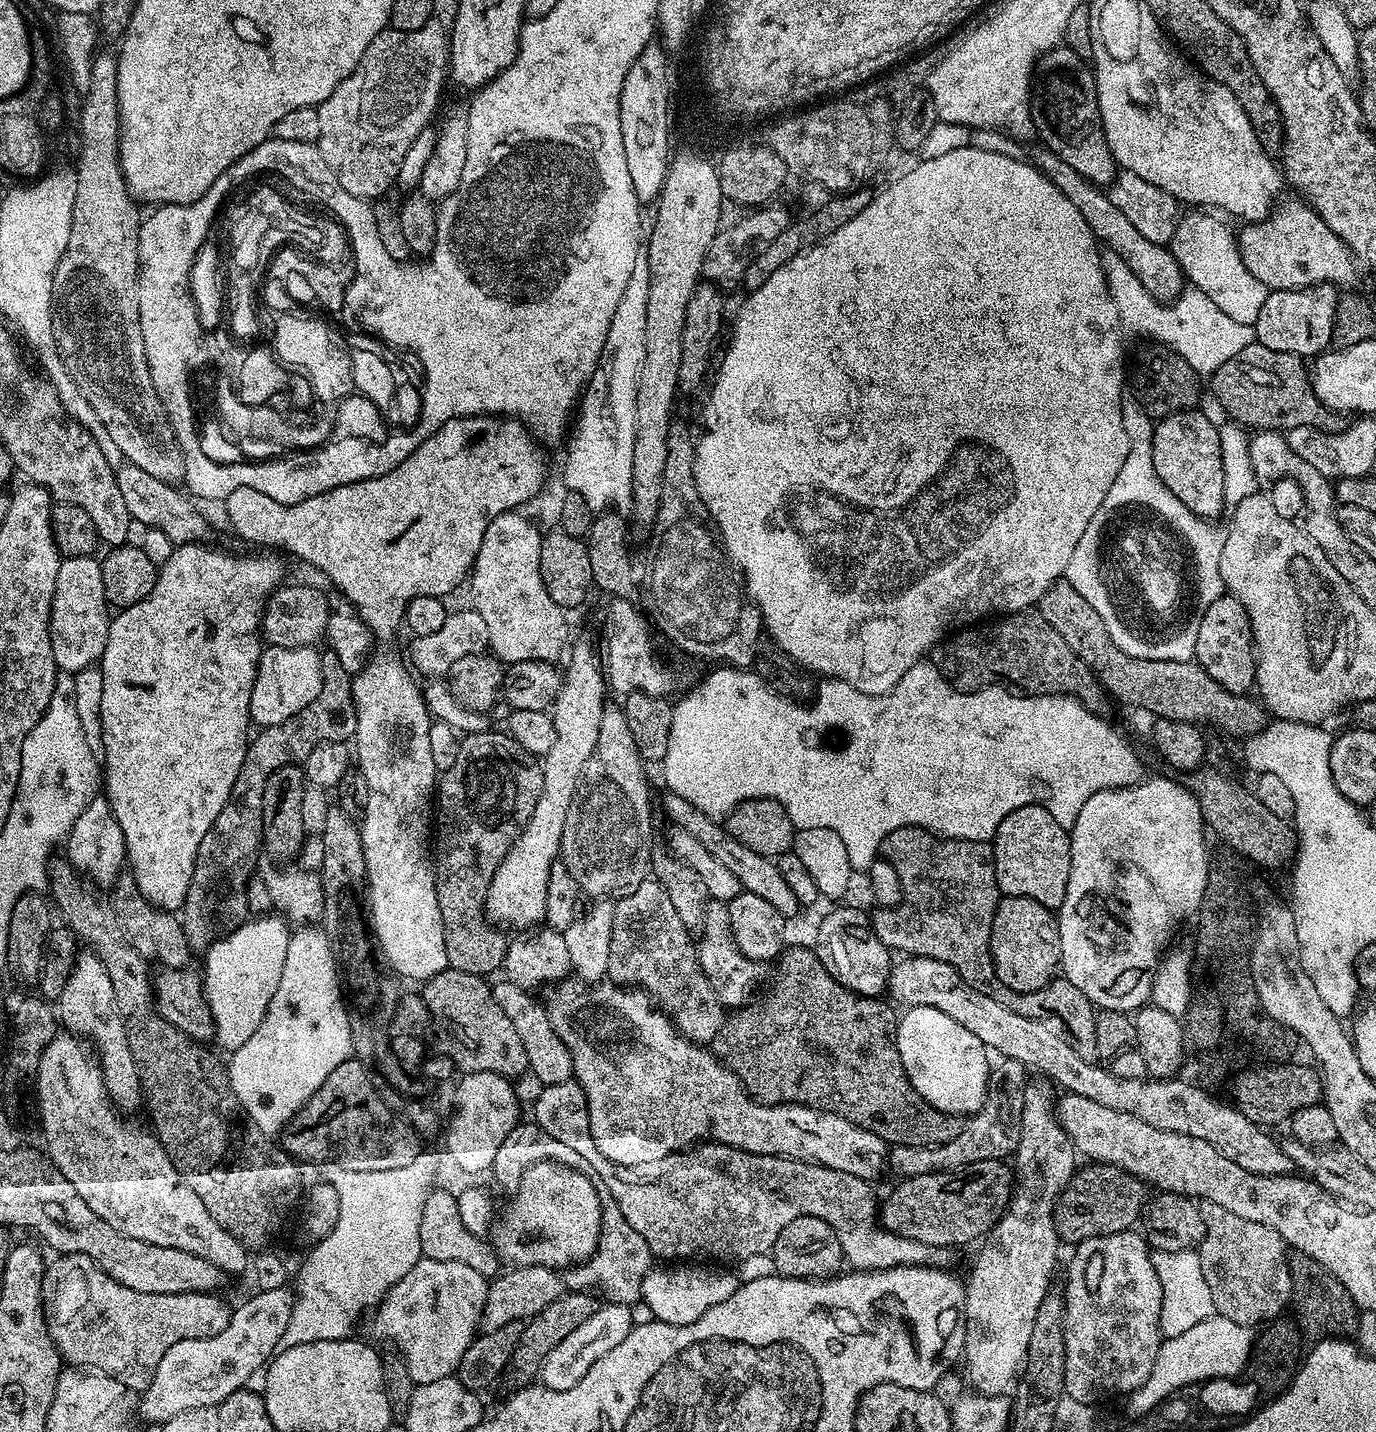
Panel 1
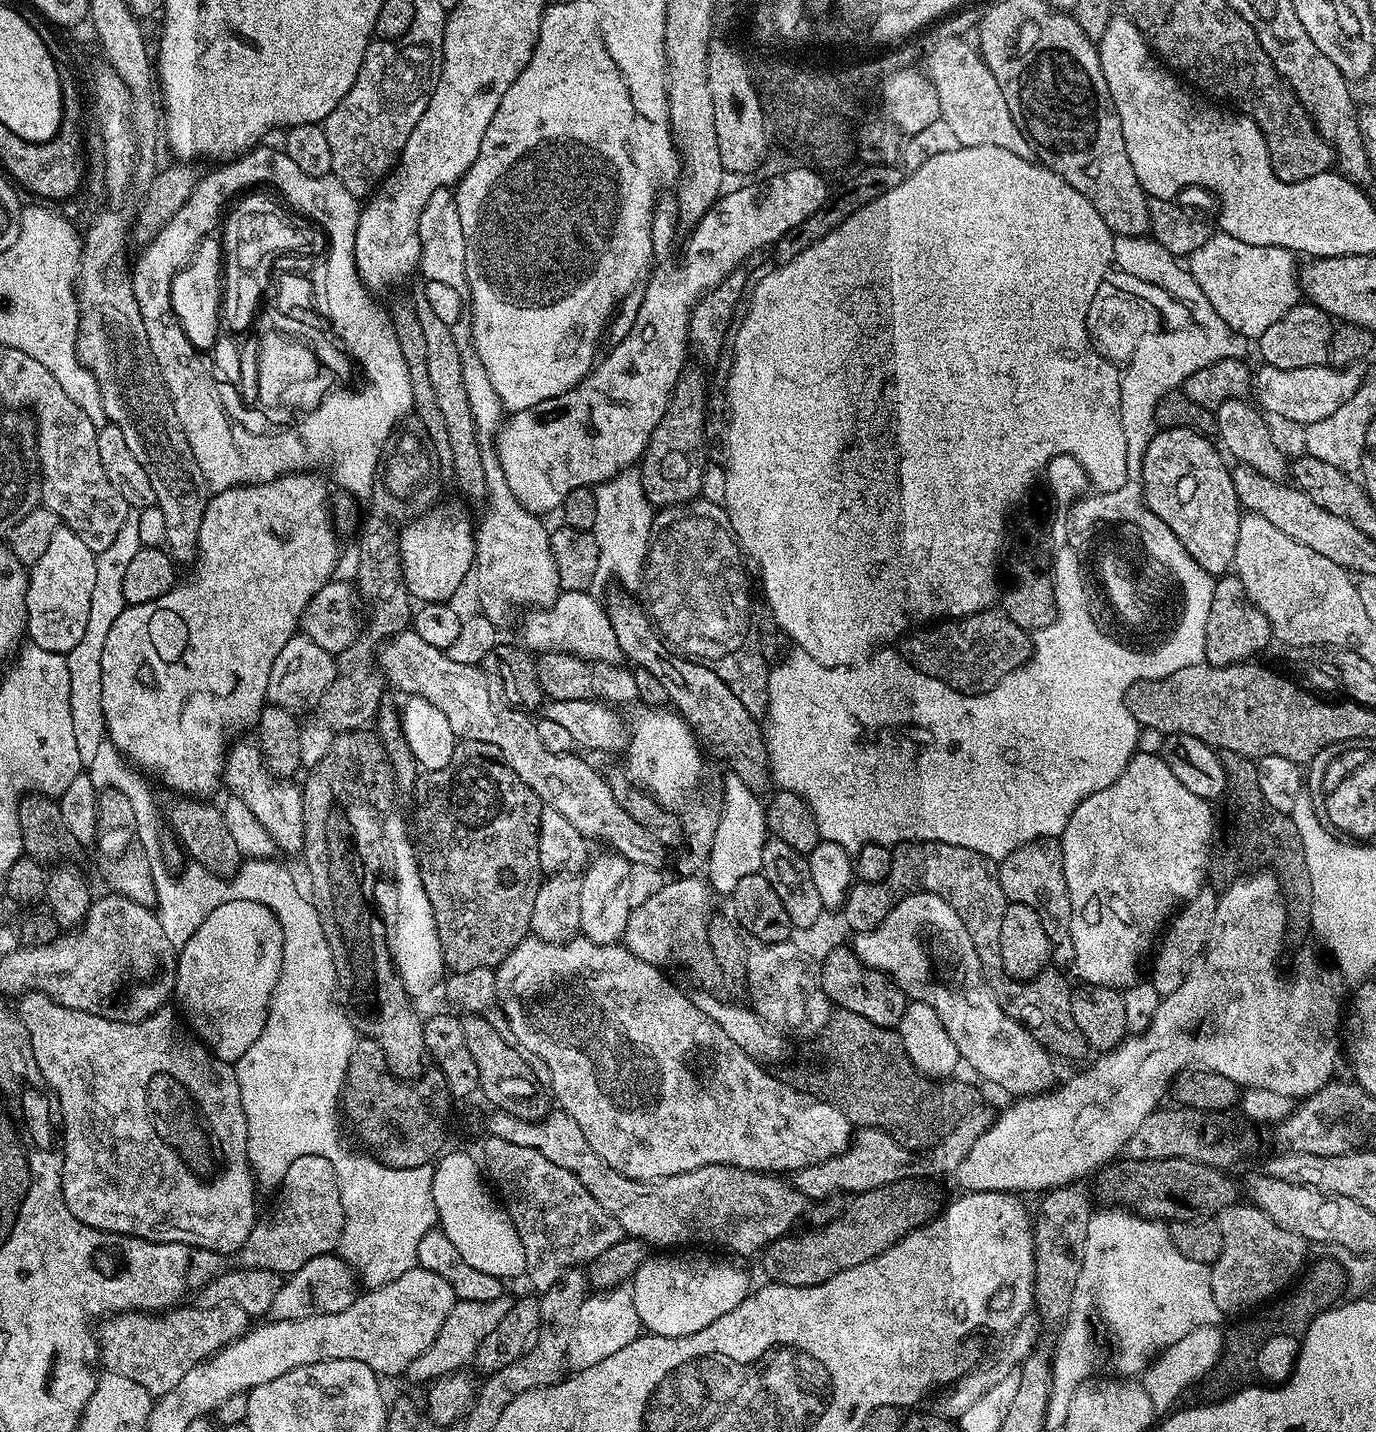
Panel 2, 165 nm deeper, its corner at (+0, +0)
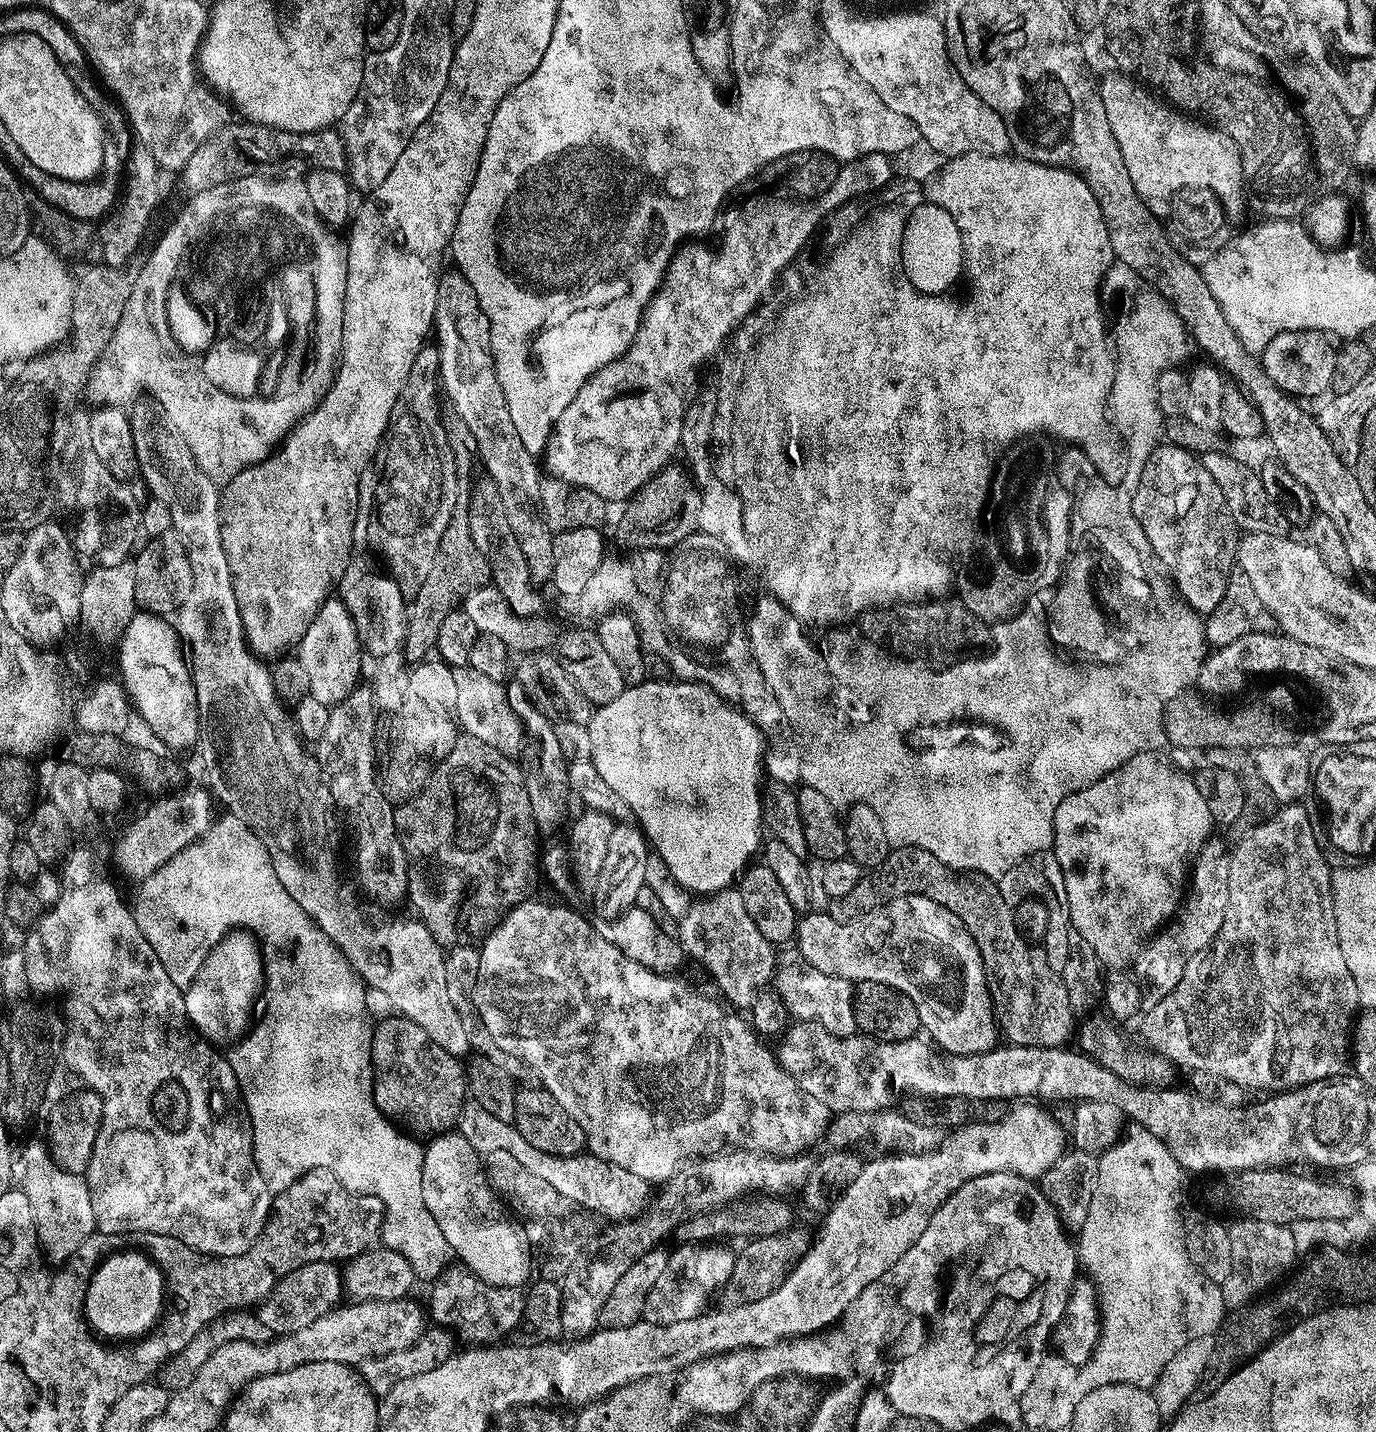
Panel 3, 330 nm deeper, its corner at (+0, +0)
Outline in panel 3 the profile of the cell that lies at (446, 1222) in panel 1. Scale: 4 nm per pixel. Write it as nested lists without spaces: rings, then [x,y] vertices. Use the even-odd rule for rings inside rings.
[[[448,1266],[441,1271],[440,1275],[435,1277],[432,1288],[432,1312],[430,1308],[430,1316],[432,1316],[437,1325],[443,1326],[449,1330],[457,1330],[456,1328],[465,1328],[468,1331],[470,1341],[480,1346],[488,1346],[493,1342],[500,1342],[505,1339],[507,1332],[512,1331],[518,1324],[521,1325],[524,1318],[524,1301],[525,1293],[520,1288],[499,1288],[493,1284],[482,1282],[469,1272],[463,1266]]]

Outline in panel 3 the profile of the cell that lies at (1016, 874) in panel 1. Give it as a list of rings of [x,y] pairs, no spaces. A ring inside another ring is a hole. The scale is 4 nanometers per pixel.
[[[1045,850],[1028,856],[998,877],[998,887],[1001,898],[1009,906],[1015,906],[1024,900],[1041,900],[1043,902],[1048,911],[1048,921],[1042,947],[1050,964],[1050,970],[1063,973],[1066,958],[1070,958],[1070,934],[1074,929],[1070,918],[1070,906],[1066,898],[1064,879],[1055,855],[1051,851]]]

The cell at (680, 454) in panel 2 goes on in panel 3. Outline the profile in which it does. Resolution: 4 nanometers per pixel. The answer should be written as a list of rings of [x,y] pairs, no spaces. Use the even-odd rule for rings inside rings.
[[[683,467],[680,468],[664,468],[629,501],[624,518],[624,534],[628,543],[647,549],[659,548],[664,544],[667,551],[687,534],[699,529],[701,489],[693,482],[691,475]]]

